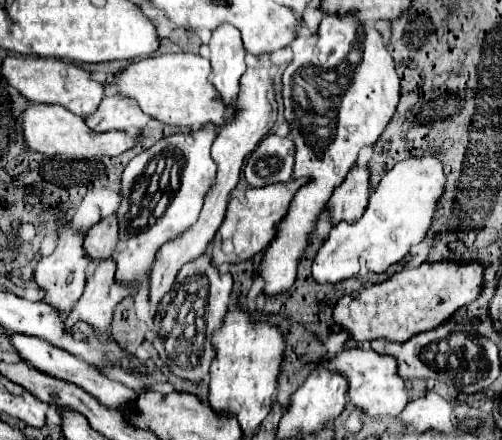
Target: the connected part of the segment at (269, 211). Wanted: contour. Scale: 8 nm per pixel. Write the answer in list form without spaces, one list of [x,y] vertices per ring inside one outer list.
[[[291,178],[289,182],[279,182],[273,186],[247,188],[241,198],[233,198],[229,202],[225,220],[223,220],[221,228],[217,230],[213,244],[209,248],[213,264],[223,266],[223,264],[245,262],[245,260],[253,258],[255,254],[259,254],[261,250],[265,250],[269,246],[269,242],[277,236],[277,224],[281,222],[281,218],[285,218],[285,214],[289,210],[289,202],[293,200],[295,192],[307,182],[309,182],[309,178],[299,178],[299,180]]]

